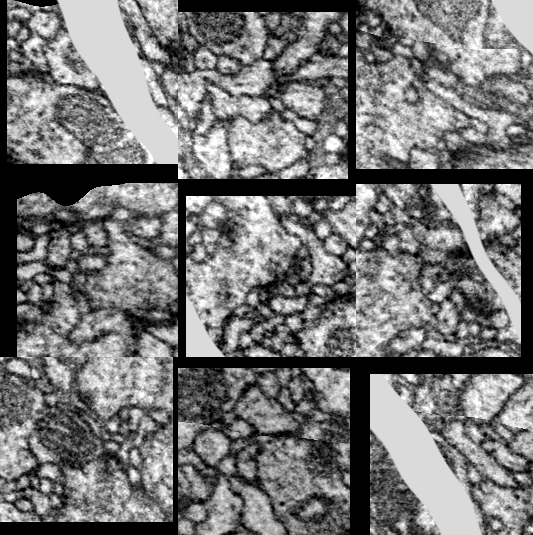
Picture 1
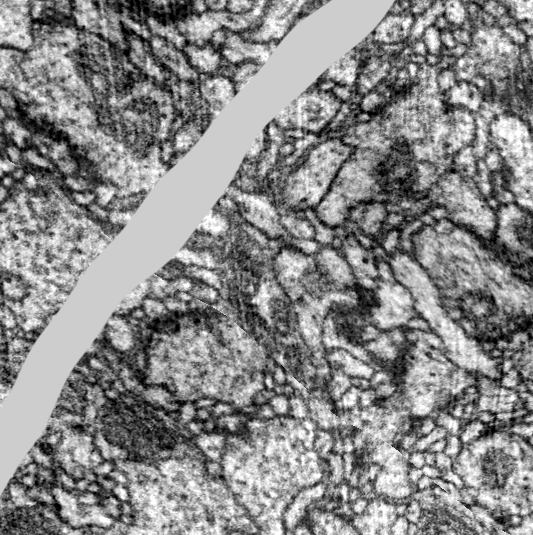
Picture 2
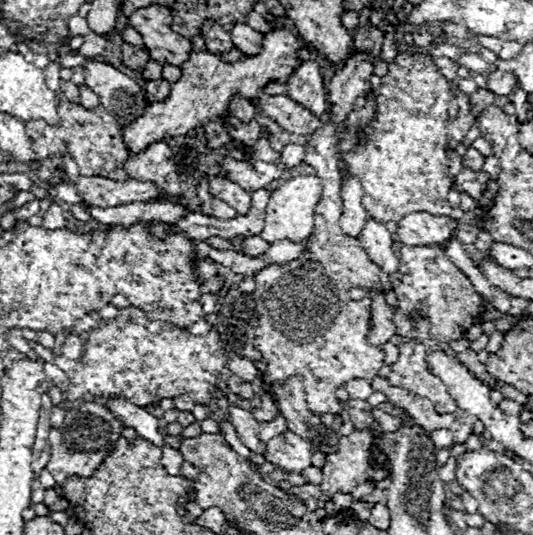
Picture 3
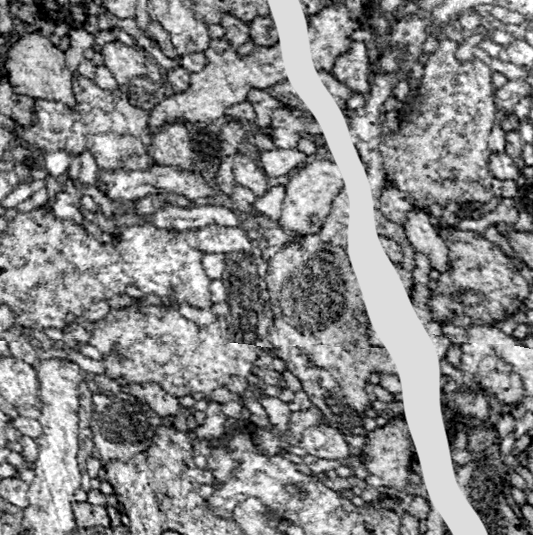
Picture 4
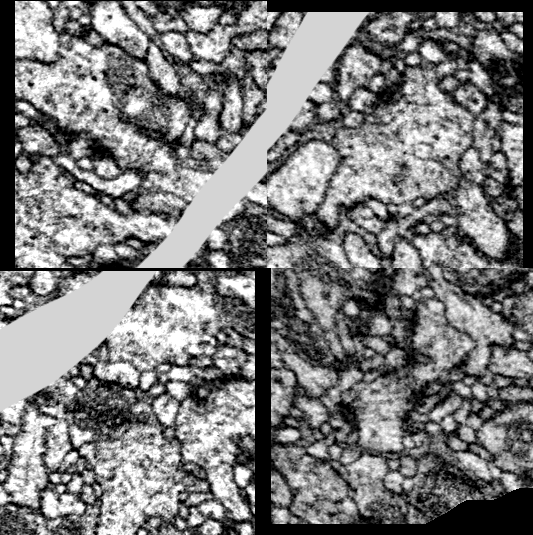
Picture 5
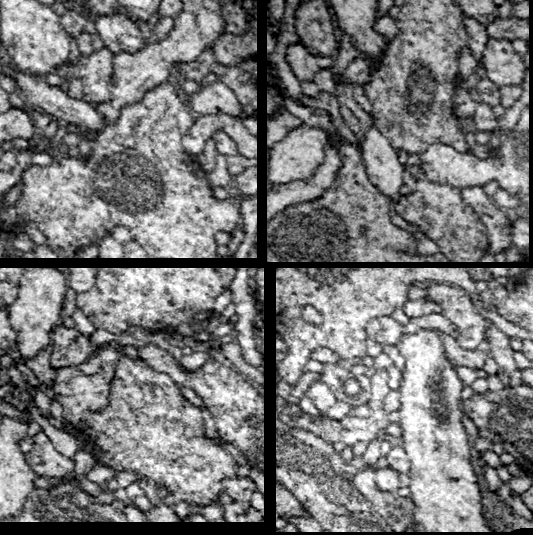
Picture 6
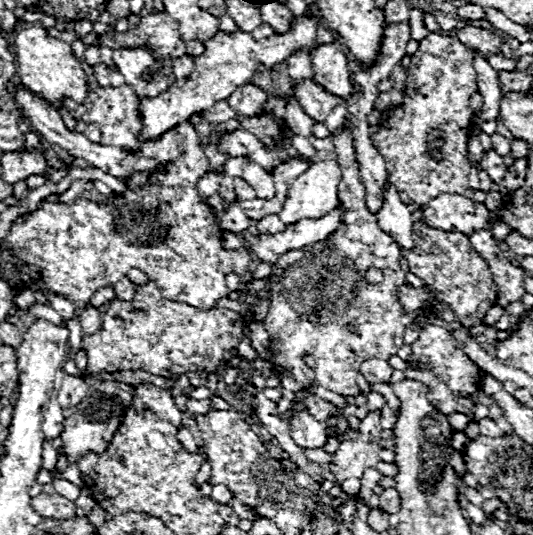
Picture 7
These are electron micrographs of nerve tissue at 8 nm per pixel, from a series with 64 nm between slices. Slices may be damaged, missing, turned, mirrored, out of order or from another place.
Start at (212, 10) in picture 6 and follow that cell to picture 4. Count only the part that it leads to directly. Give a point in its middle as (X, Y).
(226, 81)

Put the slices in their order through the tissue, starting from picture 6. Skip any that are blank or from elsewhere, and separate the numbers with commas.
6, 7, 3, 4, 5, 2, 1

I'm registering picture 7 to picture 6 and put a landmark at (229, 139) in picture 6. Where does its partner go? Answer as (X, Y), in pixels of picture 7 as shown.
(246, 185)

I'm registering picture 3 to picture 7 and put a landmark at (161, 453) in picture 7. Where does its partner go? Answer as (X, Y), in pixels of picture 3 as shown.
(149, 479)

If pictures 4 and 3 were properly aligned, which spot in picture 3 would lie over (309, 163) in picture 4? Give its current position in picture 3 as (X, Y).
(288, 174)

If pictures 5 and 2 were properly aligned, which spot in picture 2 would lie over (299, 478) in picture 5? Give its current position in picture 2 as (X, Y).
(324, 534)

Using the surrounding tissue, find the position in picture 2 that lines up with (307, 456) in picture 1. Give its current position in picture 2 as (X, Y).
(460, 234)

